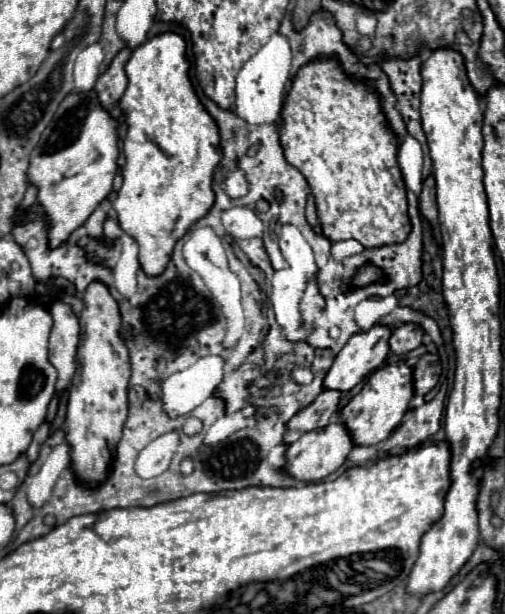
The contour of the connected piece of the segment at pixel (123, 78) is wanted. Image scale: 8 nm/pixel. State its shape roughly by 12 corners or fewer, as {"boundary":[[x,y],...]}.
{"boundary":[[121,49],[93,91],[111,111],[127,89],[125,65],[131,49]]}

